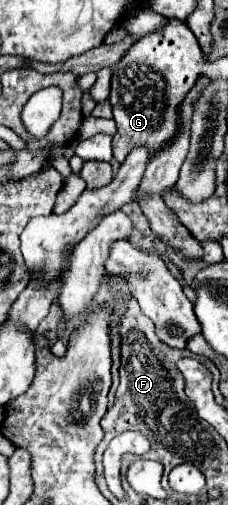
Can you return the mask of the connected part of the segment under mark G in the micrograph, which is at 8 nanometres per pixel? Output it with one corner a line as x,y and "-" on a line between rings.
166,18
160,30
144,34
130,46
130,50
112,66
112,92
110,102
114,106
114,120
118,134
112,142
114,158
122,162
132,146
146,144
154,154
160,150
178,130
178,106
188,90
196,84
198,74
206,72
202,50
194,34
184,20

